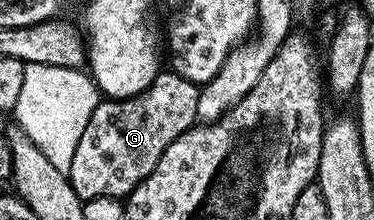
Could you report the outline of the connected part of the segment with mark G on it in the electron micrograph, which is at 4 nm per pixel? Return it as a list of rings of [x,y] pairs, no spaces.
[[[159,72],[156,80],[152,80],[152,84],[136,96],[99,101],[98,107],[92,112],[92,120],[88,120],[88,128],[84,128],[84,136],[80,136],[80,144],[76,144],[68,171],[70,186],[76,196],[87,202],[97,198],[122,200],[131,194],[154,171],[168,146],[199,121],[198,91],[195,83],[184,80],[179,74]]]

